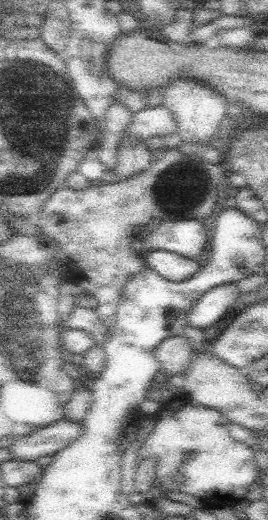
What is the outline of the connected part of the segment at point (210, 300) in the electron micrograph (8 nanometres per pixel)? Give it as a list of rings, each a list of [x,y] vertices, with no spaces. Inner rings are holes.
[[[220,284],[218,288],[212,288],[206,292],[188,312],[188,326],[192,328],[206,328],[212,326],[214,322],[222,320],[228,308],[234,308],[240,298],[238,284]]]

